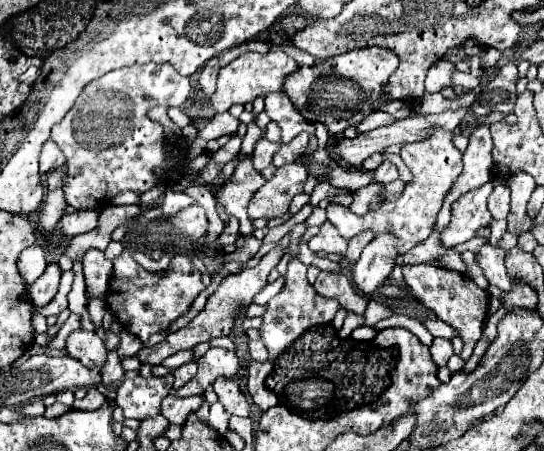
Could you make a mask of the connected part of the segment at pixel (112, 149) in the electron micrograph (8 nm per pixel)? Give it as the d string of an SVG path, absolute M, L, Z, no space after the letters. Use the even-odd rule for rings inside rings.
M168 63L114 69L88 83L66 117L52 127L52 139L66 155L66 203L76 211L100 210L122 191L144 193L162 179L166 183L176 183L192 175L188 171L190 153L172 147L170 137L164 135L164 127L146 117L146 111L156 103L180 107L184 103L184 89L188 97L188 77L180 75ZM158 167L164 167L162 175L154 173Z

